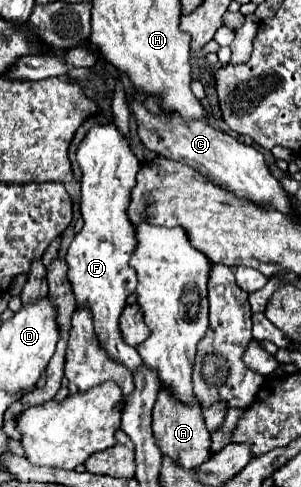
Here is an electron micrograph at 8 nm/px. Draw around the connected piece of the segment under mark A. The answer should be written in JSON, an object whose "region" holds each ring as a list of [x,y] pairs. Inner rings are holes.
{"region":[[[160,390],[158,400],[154,404],[154,422],[152,422],[156,446],[160,448],[162,456],[170,458],[174,464],[182,466],[184,470],[194,470],[210,460],[210,434],[204,426],[204,418],[200,406],[186,406],[182,402],[174,402],[166,390]]]}

